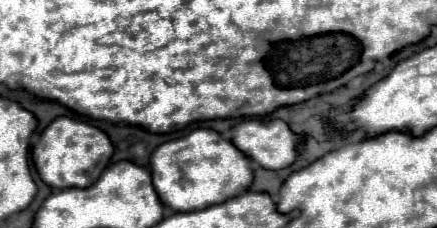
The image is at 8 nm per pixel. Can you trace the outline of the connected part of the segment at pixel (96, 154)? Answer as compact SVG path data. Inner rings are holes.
M71 117L53 119L41 133L39 143L31 151L33 165L43 183L57 189L93 185L93 181L97 181L101 171L107 167L109 163L107 159L111 159L111 155L113 155L113 145L101 129L83 121L75 121Z

